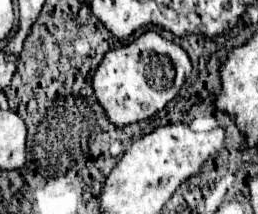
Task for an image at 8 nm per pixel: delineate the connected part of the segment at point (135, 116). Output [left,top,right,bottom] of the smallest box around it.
[92,32,192,126]

